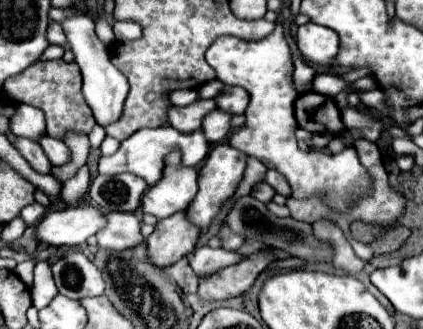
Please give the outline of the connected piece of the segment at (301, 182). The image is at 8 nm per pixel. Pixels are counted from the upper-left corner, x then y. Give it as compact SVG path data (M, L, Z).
M276 23L276 31L260 41L242 41L238 37L218 37L206 51L206 61L216 69L216 75L222 83L226 85L240 85L250 93L250 105L246 109L246 125L242 129L238 129L232 137L230 137L230 145L250 157L260 159L268 169L276 169L278 173L282 173L292 189L292 197L294 199L306 199L312 195L324 195L328 197L326 203L332 211L336 213L348 213L348 209L352 207L352 203L356 201L356 197L364 197L370 193L372 189L372 179L366 171L366 167L360 163L358 153L354 147L344 147L340 153L326 153L320 149L312 149L312 151L302 151L296 145L296 135L294 135L294 125L296 125L296 117L294 117L294 101L296 101L296 91L292 89L292 55L290 55L290 45L286 35L282 33L282 25Z

